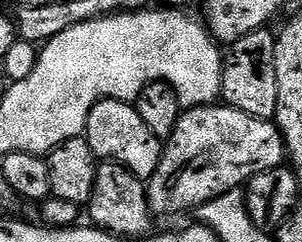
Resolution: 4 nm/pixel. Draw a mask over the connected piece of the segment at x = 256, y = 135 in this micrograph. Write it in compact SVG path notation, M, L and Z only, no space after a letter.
M224 103L198 105L196 109L185 109L177 125L161 151L161 162L153 177L148 178L149 204L154 214L185 213L196 211L211 199L233 189L241 189L255 175L263 171L280 169L286 164L285 137L273 121L264 121L247 115Z

